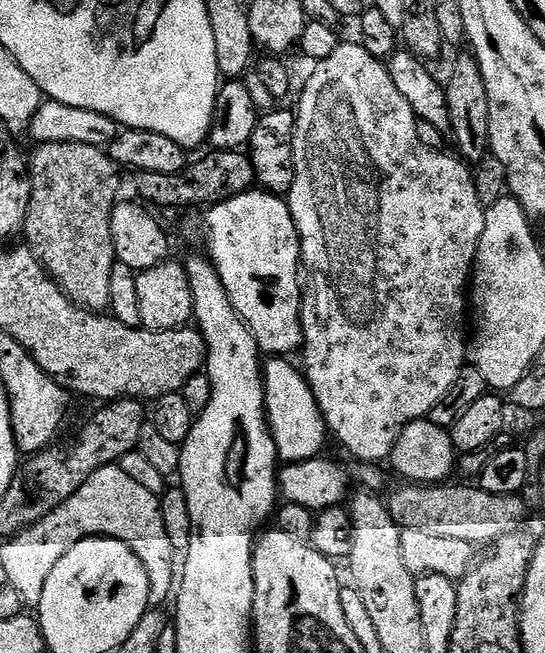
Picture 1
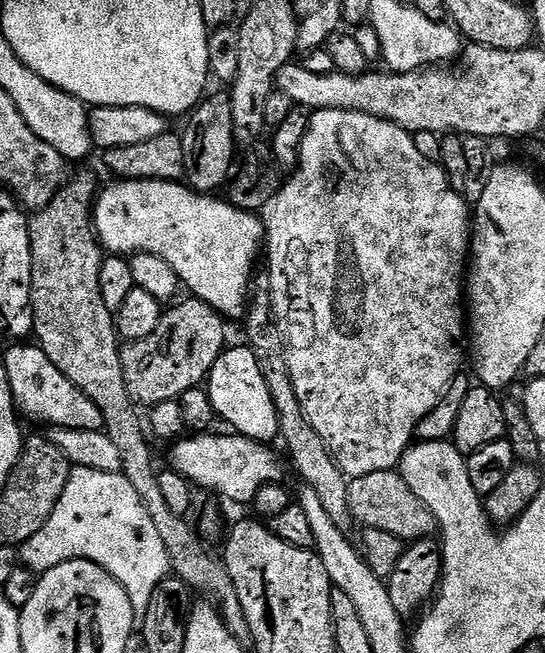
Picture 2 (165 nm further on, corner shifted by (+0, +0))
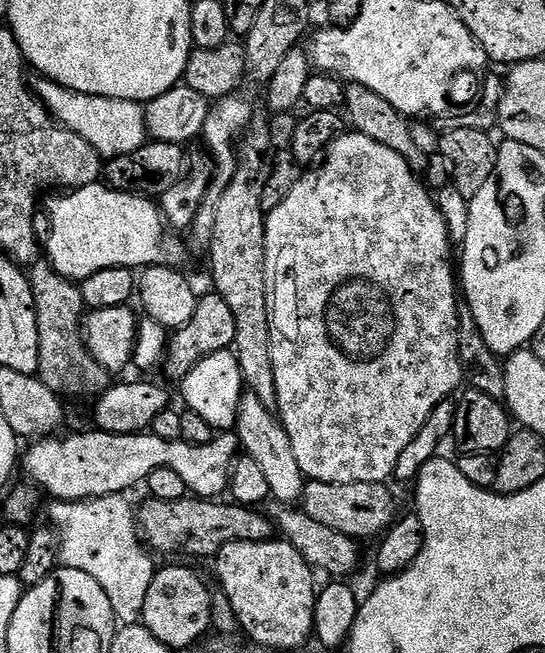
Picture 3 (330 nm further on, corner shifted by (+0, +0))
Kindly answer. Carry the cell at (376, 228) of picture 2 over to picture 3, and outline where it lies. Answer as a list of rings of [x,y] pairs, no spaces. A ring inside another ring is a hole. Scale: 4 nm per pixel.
[[[355,130],[340,135],[328,147],[322,163],[305,171],[298,186],[294,186],[294,190],[290,190],[290,194],[286,194],[286,198],[267,213],[266,290],[272,317],[274,386],[278,386],[276,408],[278,419],[294,446],[294,458],[298,458],[298,466],[308,480],[331,484],[382,484],[391,481],[396,475],[398,457],[414,439],[414,434],[422,430],[422,422],[430,418],[434,406],[449,399],[461,387],[459,384],[464,380],[458,352],[458,310],[461,301],[458,299],[458,276],[454,271],[452,251],[454,245],[448,236],[446,222],[438,210],[433,193],[426,187],[417,169],[408,164],[402,154],[390,150],[390,146],[382,146],[374,142],[374,138]]]

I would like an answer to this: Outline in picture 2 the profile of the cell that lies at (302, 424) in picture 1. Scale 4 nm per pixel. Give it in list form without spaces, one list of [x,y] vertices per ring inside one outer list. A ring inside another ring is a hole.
[[[241,344],[234,348],[227,347],[221,352],[208,374],[206,387],[217,417],[230,424],[237,435],[267,444],[279,437],[280,427],[274,400],[270,397],[269,387],[262,377],[261,367],[258,366],[252,348]]]

